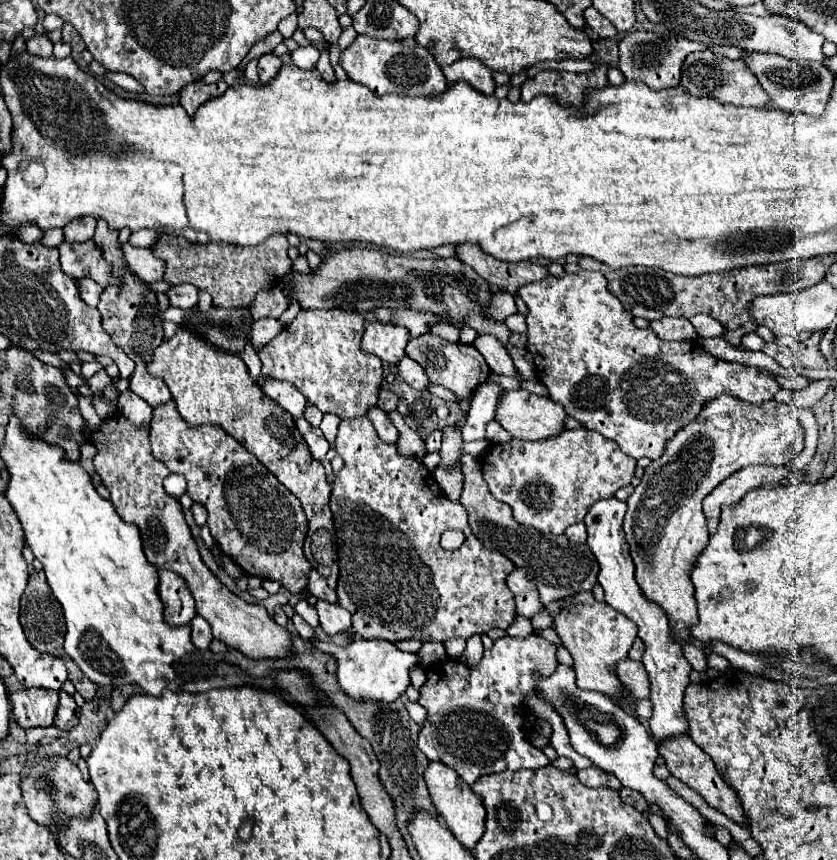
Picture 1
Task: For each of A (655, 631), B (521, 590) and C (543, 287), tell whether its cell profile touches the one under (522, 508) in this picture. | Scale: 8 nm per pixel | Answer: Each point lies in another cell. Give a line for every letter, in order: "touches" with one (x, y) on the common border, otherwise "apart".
A: touches (594, 502)
B: apart
C: touches (612, 440)

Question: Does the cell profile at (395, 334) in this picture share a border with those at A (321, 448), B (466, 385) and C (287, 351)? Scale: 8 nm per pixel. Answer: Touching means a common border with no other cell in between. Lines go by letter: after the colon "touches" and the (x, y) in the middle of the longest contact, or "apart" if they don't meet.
A: apart
B: touches (405, 346)
C: touches (364, 350)

